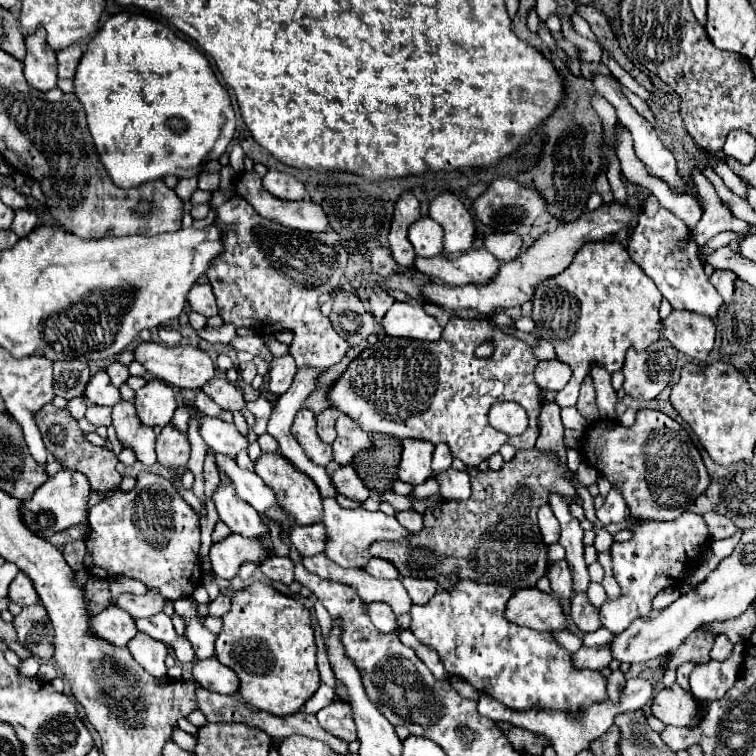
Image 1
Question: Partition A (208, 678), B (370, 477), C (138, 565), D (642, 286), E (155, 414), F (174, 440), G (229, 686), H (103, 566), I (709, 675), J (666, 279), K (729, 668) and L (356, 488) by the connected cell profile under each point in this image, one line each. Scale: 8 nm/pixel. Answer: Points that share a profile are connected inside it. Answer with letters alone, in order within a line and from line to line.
A G
B
C H
D
E
F
I K
J
L

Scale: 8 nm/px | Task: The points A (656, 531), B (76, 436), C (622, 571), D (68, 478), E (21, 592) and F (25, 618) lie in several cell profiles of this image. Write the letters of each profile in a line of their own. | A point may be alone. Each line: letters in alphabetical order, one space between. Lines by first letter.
A C
B
D
E
F

